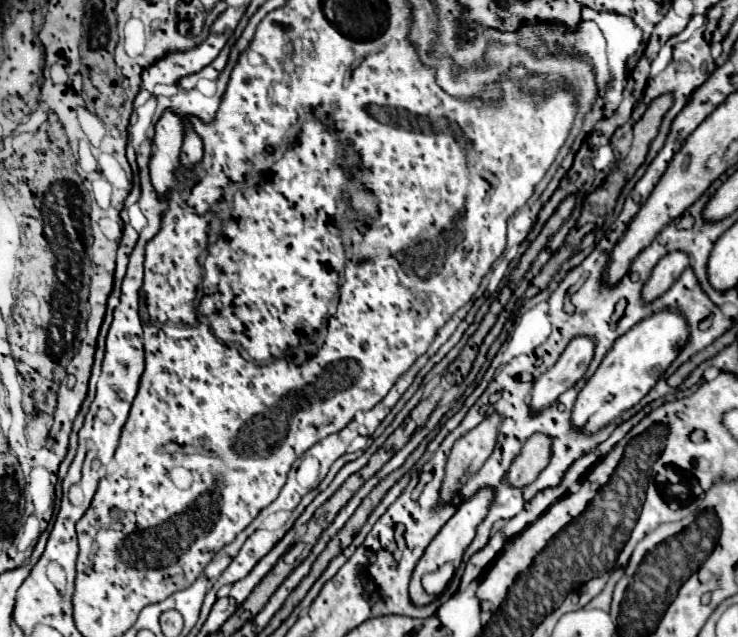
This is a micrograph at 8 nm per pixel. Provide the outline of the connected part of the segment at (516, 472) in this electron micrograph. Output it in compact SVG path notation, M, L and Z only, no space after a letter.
M535 433L533 437L529 437L529 441L525 441L521 453L517 455L517 459L513 461L509 473L505 475L505 481L511 487L525 487L531 485L537 475L547 467L549 457L551 457L551 449L549 449L551 441L547 435Z

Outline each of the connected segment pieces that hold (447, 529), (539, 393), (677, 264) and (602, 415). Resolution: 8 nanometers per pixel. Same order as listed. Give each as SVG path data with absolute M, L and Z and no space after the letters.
M481 489L473 499L469 501L463 501L457 509L457 513L443 525L443 529L435 535L435 539L431 541L431 545L425 549L425 555L419 559L415 571L413 571L413 577L411 577L411 585L409 585L409 597L413 601L413 605L417 607L423 607L423 605L429 605L433 601L433 597L425 595L423 593L423 587L421 587L421 577L425 573L433 573L437 569L441 569L445 563L453 563L453 567L459 567L461 565L461 559L463 559L463 553L465 549L469 547L469 543L473 541L475 537L475 529L477 525L485 519L487 515L487 507L491 503L491 497L493 497L493 491L491 489Z
M575 337L559 361L549 367L539 379L533 383L533 395L529 409L531 413L539 413L553 405L561 393L571 389L587 371L589 361L593 359L593 341L591 337Z
M673 251L669 255L665 255L653 269L649 281L643 285L643 291L641 291L641 299L645 303L651 303L657 297L661 297L661 293L665 293L673 281L683 273L683 269L687 269L691 263L689 255L683 253L683 251Z
M673 311L653 313L651 317L643 319L633 329L629 329L625 335L621 335L615 341L613 349L601 361L595 375L585 383L585 387L577 395L571 413L573 427L593 435L605 425L609 425L613 419L617 419L623 411L637 405L663 377L667 367L675 361L675 357L687 343L687 337L689 333L685 319Z

